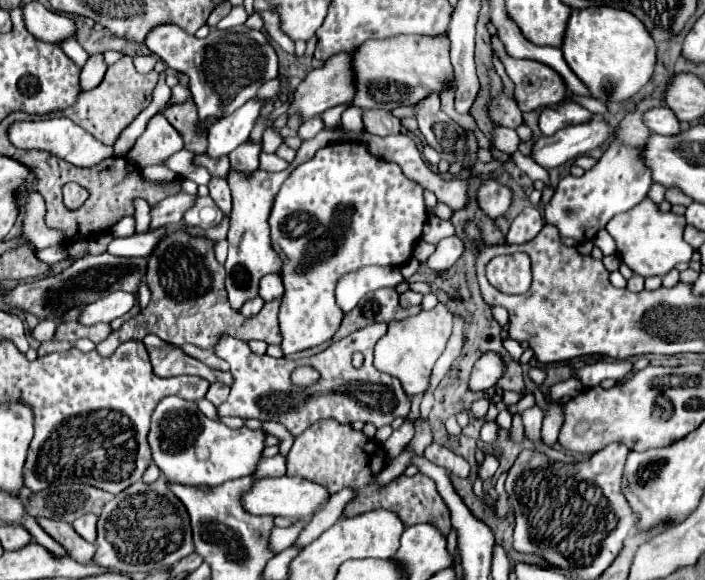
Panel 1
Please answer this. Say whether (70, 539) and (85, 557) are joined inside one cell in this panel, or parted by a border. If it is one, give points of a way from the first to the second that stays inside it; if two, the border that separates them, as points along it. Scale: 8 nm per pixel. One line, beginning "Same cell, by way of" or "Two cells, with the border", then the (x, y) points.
Same cell, by way of (76, 546)

